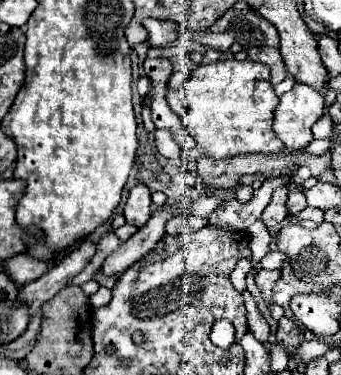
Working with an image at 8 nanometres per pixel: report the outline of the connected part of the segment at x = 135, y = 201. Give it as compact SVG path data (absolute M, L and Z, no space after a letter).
M136 184L130 190L126 208L124 208L124 218L128 224L132 226L144 226L148 222L152 214L152 198L150 198L150 190L144 184Z

